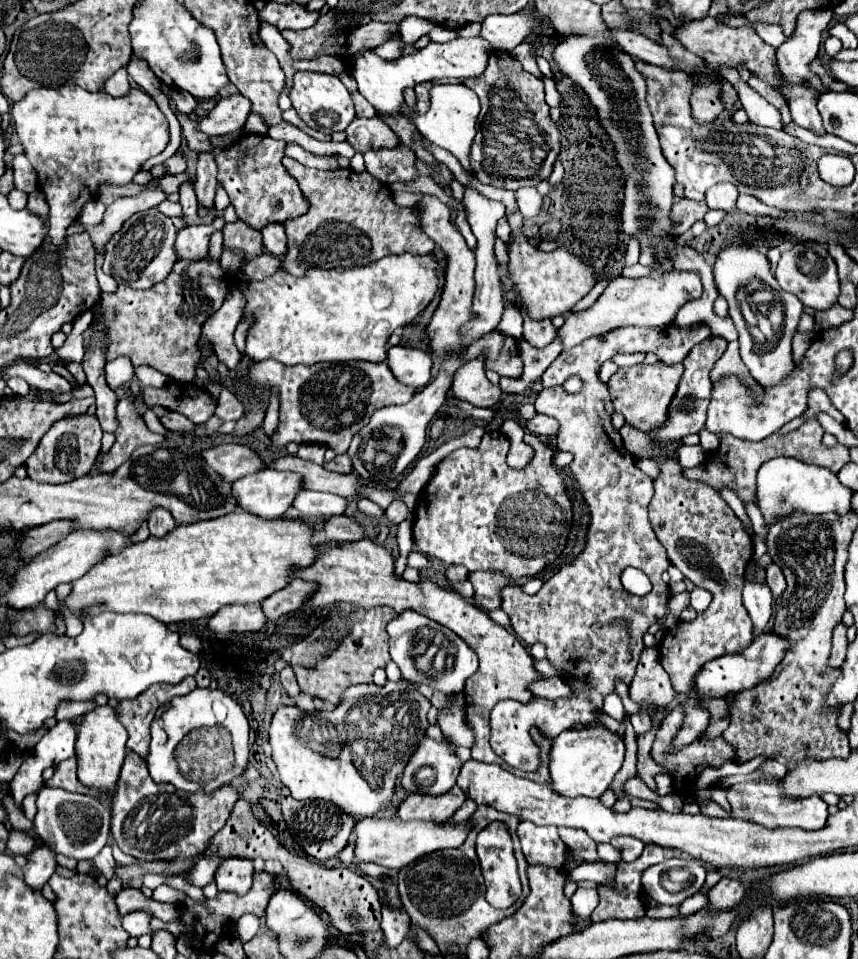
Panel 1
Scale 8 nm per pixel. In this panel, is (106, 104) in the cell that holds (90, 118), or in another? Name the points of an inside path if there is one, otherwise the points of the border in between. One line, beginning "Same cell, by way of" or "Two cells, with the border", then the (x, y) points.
Same cell, by way of (95, 108)

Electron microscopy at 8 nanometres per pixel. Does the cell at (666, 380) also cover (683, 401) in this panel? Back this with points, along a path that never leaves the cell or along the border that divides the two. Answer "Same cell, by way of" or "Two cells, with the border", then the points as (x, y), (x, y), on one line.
Two cells, with the border (649, 435), (653, 429), (663, 426), (666, 421), (668, 408), (677, 392), (678, 384), (684, 371), (682, 362)

